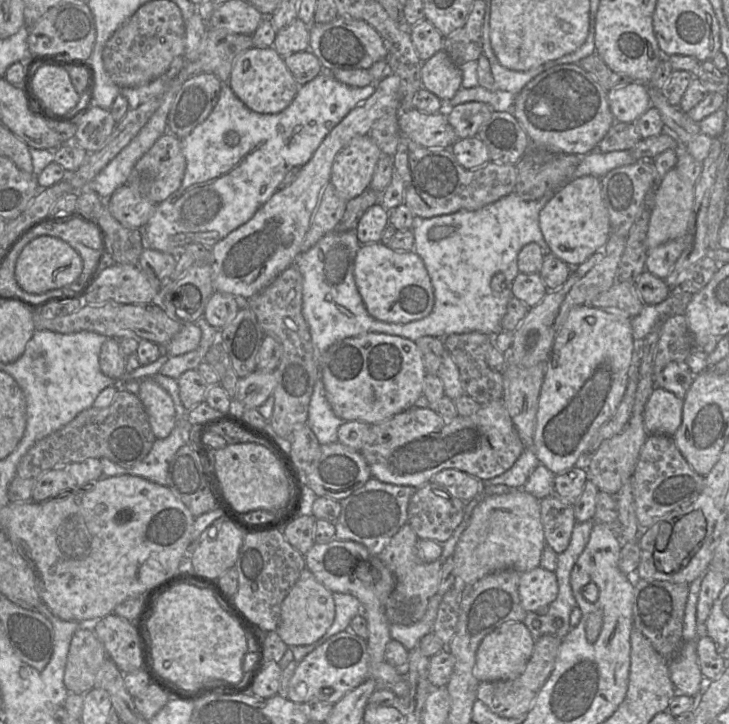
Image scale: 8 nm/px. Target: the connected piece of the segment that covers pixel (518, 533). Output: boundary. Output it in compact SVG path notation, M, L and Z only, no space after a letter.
M523 488L483 498L473 509L469 524L451 555L456 581L471 584L496 571L513 569L524 573L540 566L546 542L539 501Z

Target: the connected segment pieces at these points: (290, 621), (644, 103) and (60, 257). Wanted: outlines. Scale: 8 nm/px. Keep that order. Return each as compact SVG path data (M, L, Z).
M305 568L282 602L276 632L288 647L310 645L328 631L334 618L333 593L321 584L309 569Z
M636 81L609 90L607 99L616 122L634 123L651 107L649 87Z
M42 235L27 244L20 253L15 278L25 292L42 294L75 282L81 277L82 271L83 261L75 249L59 238Z

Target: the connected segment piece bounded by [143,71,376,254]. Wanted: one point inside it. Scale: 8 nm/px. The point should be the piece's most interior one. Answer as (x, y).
(236, 159)

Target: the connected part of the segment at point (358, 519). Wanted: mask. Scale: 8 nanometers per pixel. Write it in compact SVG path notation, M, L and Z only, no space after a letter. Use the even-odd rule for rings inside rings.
M371 477L361 488L340 501L341 513L335 521L335 539L355 541L375 556L408 521L408 504L417 488L382 482Z

